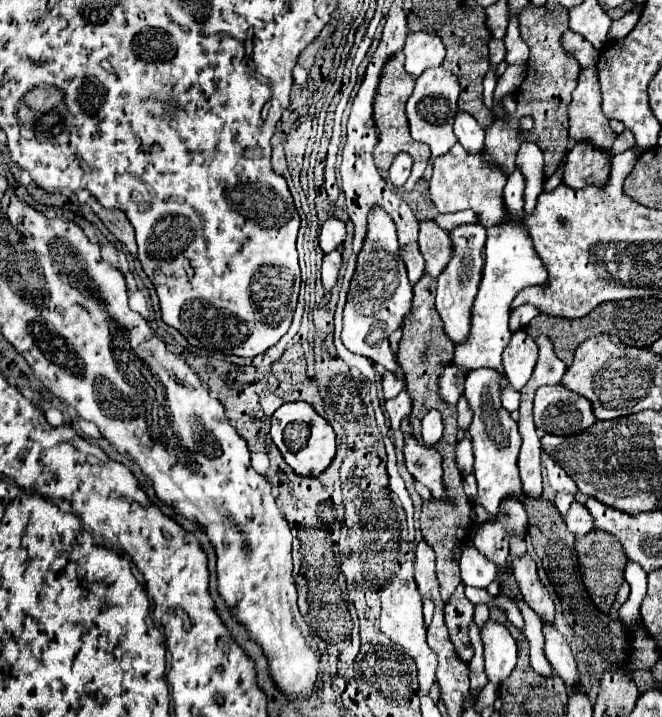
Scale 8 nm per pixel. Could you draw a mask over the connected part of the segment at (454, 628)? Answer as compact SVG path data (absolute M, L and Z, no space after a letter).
M460 583L452 593L450 601L446 603L446 627L450 629L450 639L458 655L464 657L466 661L470 661L474 655L474 647L468 639L472 619L474 619L474 603L470 603L470 599L464 595L464 583Z

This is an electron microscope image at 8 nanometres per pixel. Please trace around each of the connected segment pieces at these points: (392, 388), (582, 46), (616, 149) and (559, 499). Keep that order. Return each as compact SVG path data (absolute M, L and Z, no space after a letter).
M384 373L382 375L382 387L384 387L384 397L392 399L392 397L396 397L404 389L404 383L398 379L398 375Z
M566 31L564 33L564 45L568 47L568 51L572 51L576 55L582 69L594 67L598 63L598 51L594 49L594 53L592 53L592 45L582 35L578 35L574 31Z
M624 129L618 137L616 137L616 143L612 145L612 153L622 153L622 151L626 151L626 149L632 149L634 147L634 139L632 139L632 131L628 131L628 129Z
M558 493L558 495L556 495L554 505L556 505L556 509L560 511L560 515L562 515L562 517L566 517L568 507L570 507L570 503L572 503L572 501L574 501L574 495L570 495L570 493Z

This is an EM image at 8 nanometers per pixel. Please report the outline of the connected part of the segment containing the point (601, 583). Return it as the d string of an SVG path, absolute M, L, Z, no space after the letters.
M592 529L588 535L576 539L574 551L578 553L578 561L582 567L582 579L584 579L584 585L588 589L592 601L596 603L596 607L600 607L600 611L608 613L608 609L614 603L616 591L618 591L620 583L624 581L624 567L628 563L628 555L624 555L624 547L610 533Z

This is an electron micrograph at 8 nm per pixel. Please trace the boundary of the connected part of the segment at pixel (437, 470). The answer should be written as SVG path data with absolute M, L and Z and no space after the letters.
M408 417L402 421L402 431L406 437L404 459L406 459L406 467L408 467L410 475L416 481L424 483L434 497L444 499L446 493L444 493L444 485L442 485L442 459L440 459L438 451L412 439Z

